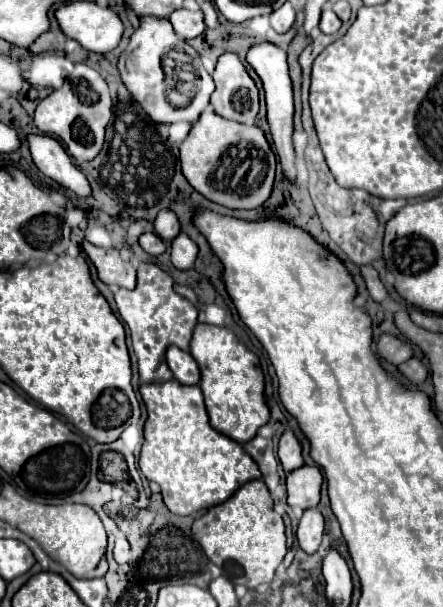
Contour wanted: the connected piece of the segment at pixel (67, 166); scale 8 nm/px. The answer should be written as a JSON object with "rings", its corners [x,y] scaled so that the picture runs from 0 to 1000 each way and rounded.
{"rings":[[[68,221],[63,237],[77,270],[95,287],[153,310],[172,323],[208,323],[208,310],[194,290],[163,270],[163,260],[149,254],[149,247],[135,241],[126,227]]]}

